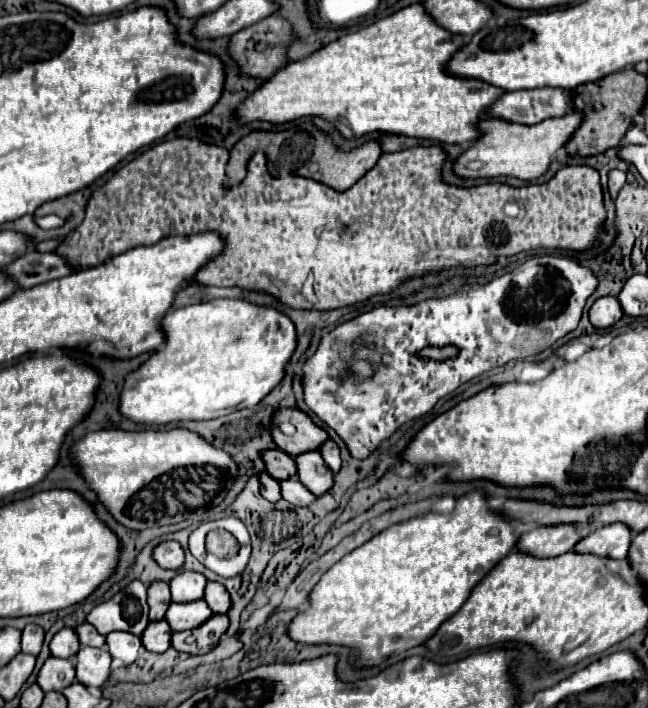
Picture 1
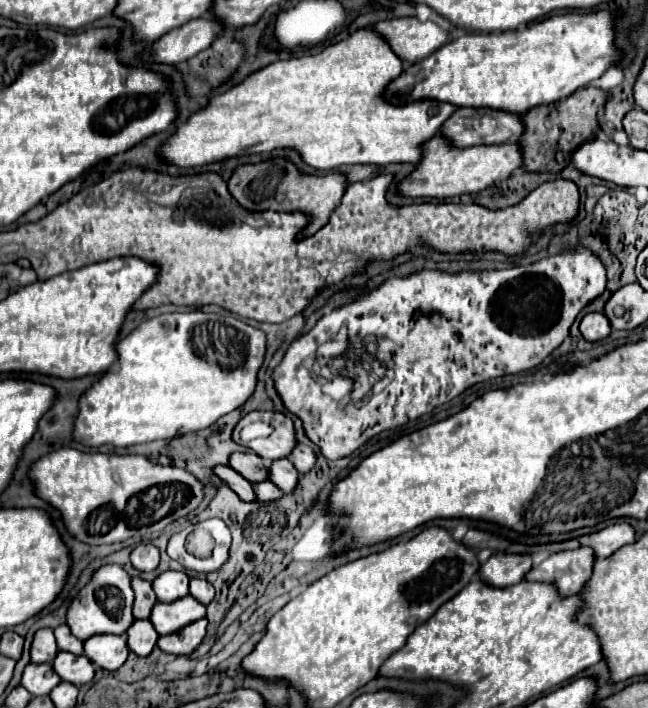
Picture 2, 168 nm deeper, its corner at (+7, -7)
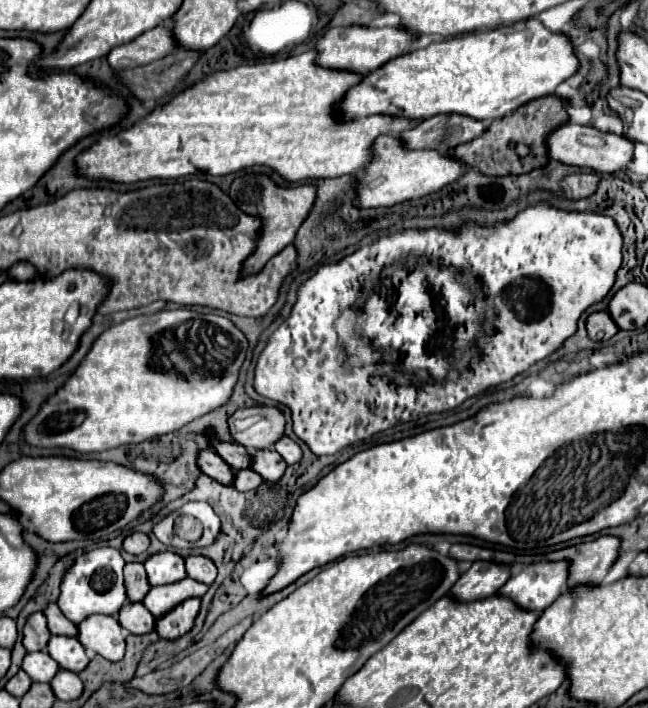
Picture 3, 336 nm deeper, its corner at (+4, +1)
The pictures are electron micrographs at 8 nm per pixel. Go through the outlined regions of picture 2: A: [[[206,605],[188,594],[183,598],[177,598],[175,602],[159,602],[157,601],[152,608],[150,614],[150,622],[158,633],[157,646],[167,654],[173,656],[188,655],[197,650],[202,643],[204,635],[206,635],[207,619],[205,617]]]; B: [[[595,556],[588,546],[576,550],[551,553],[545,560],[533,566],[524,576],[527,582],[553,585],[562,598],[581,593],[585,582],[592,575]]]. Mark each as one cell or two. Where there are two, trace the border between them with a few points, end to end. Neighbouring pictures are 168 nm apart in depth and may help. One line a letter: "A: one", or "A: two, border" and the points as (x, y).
A: two, border (205, 617), (196, 618), (175, 631), (159, 635)
B: one

